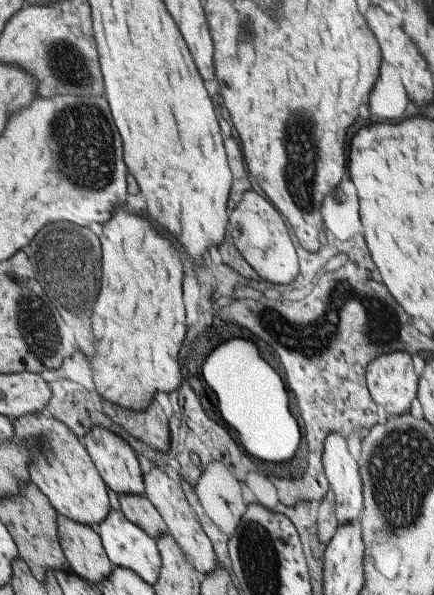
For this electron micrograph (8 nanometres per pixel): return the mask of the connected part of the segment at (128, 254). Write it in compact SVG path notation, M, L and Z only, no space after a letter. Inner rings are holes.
M125 207L115 209L115 217L103 223L99 241L103 253L103 285L99 287L95 309L91 309L91 321L95 321L95 345L99 345L99 351L95 351L93 356L85 356L84 359L101 400L139 411L148 406L153 393L173 391L181 381L181 371L177 363L177 353L185 339L185 307L181 301L181 259L179 251L169 239L161 237L161 233L155 231L147 219L125 211Z

